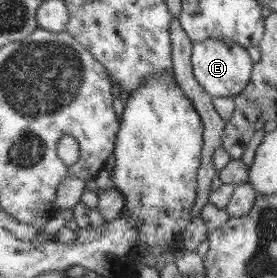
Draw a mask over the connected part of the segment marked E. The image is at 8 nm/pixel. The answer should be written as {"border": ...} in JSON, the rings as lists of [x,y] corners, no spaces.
{"border":[[[208,39],[194,42],[191,55],[191,64],[194,77],[204,91],[212,97],[233,97],[238,95],[249,82],[253,62],[246,48],[236,42],[224,42]]]}

